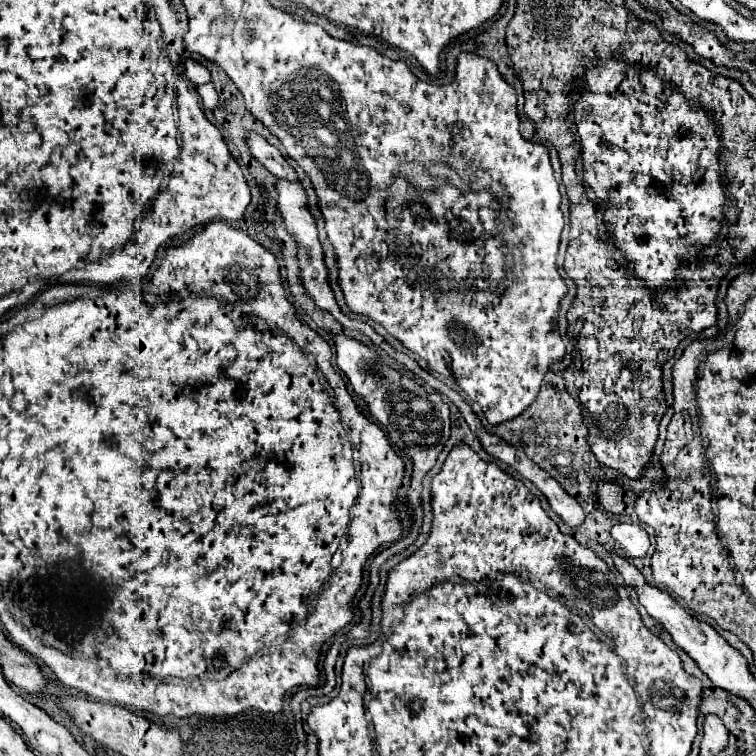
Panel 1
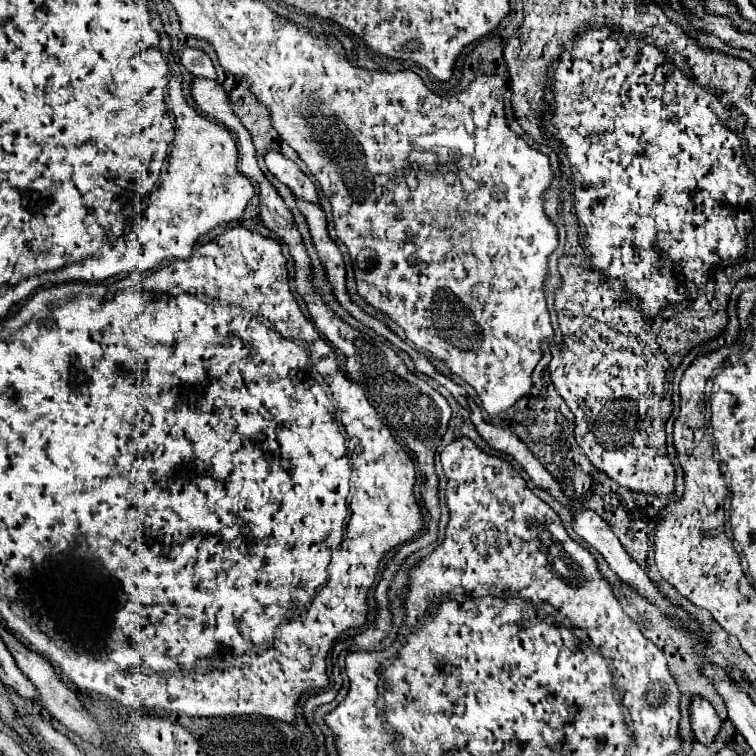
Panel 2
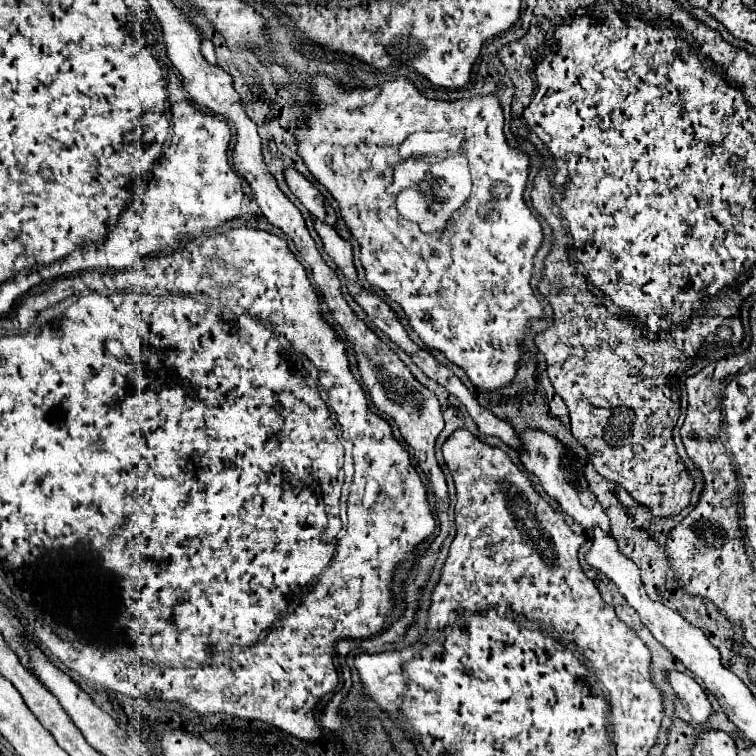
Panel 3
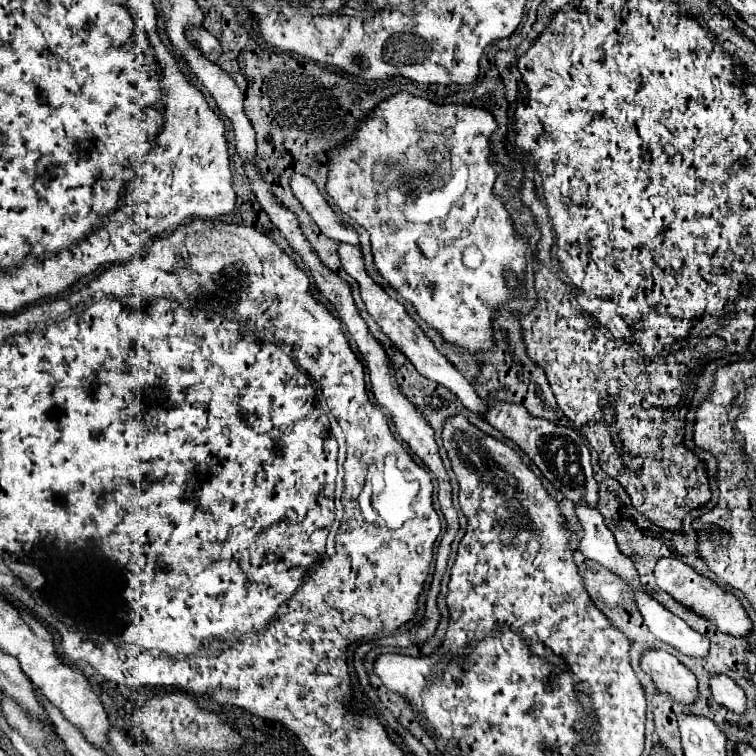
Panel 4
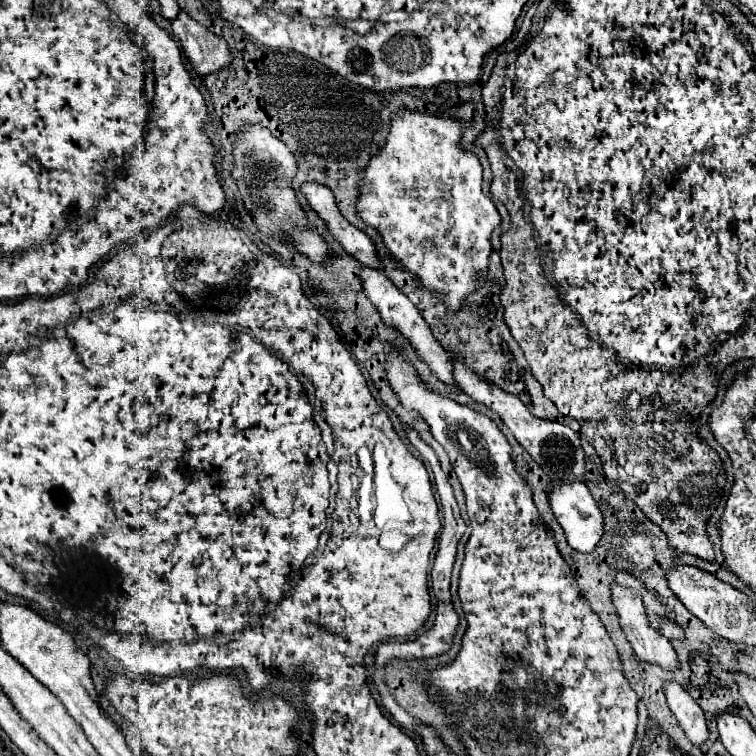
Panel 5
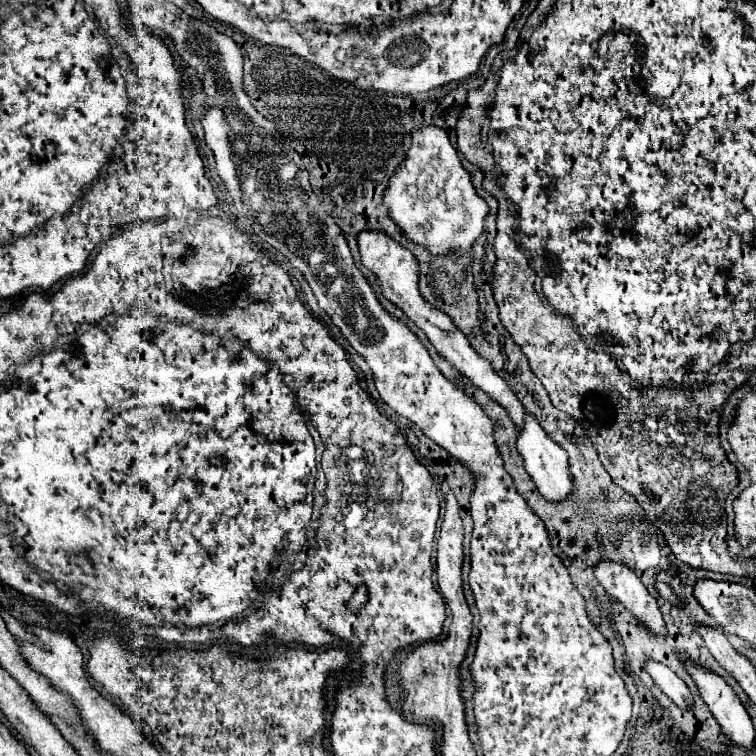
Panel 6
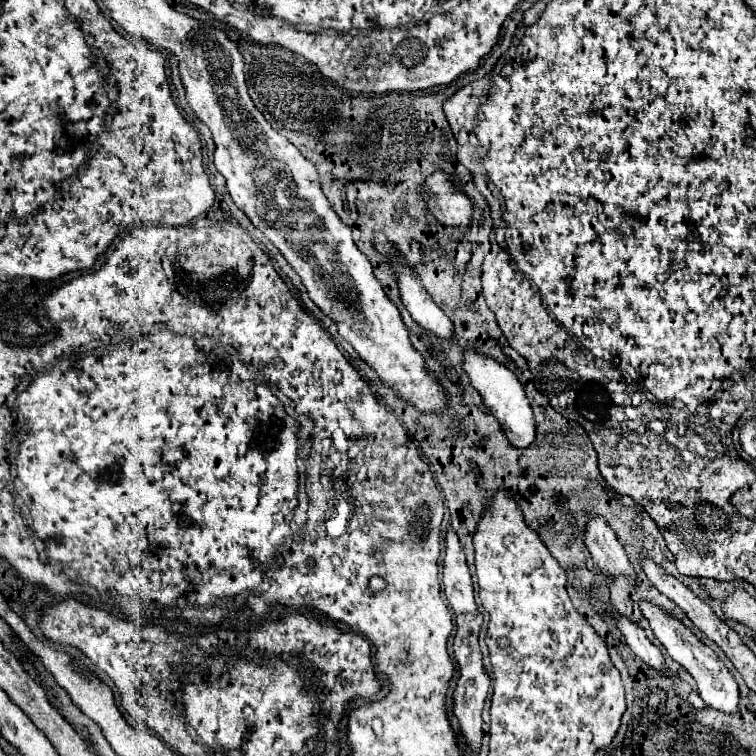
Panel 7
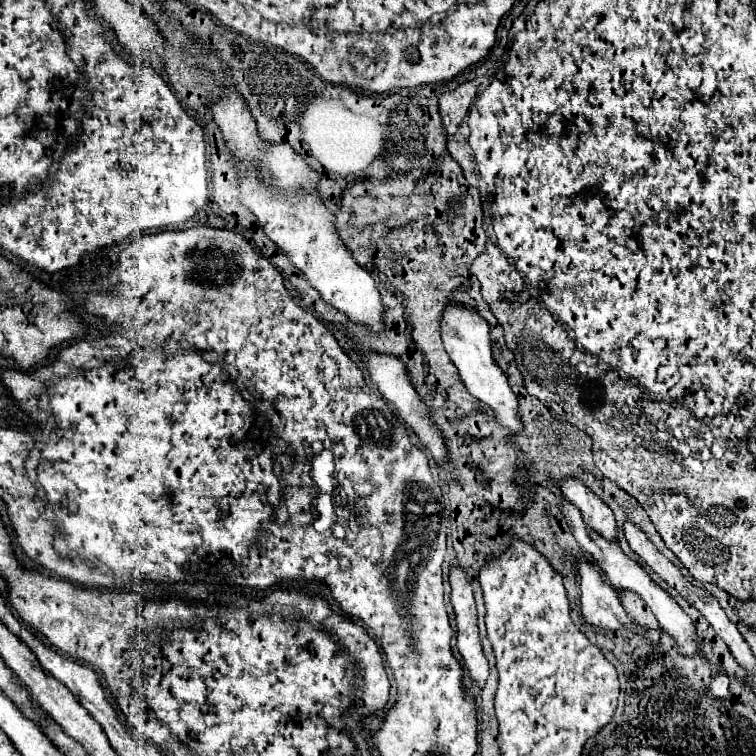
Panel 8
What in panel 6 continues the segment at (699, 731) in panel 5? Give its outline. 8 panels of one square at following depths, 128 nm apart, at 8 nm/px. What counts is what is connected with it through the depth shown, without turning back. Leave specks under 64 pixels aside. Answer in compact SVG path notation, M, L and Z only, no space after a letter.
M646 658L644 668L650 674L650 678L654 680L654 684L668 698L672 698L680 708L690 708L692 706L692 694L690 694L688 686L668 666L664 666L664 664L660 664L660 662L652 660L652 658Z

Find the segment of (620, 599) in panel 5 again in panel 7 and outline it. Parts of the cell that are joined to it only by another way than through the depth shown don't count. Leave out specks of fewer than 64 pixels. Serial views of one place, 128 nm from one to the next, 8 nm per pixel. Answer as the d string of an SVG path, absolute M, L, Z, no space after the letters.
M590 516L584 530L584 544L590 550L594 564L604 574L614 576L614 572L626 576L628 580L636 580L636 572L628 562L628 556L618 542L614 530L602 516Z

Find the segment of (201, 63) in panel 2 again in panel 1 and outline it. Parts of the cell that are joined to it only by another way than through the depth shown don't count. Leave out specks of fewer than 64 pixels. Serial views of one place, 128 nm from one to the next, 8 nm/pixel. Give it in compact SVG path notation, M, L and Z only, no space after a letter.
M190 56L184 60L184 70L186 70L186 76L188 76L196 86L210 82L210 70L208 70L204 64L200 64L198 60L190 58Z

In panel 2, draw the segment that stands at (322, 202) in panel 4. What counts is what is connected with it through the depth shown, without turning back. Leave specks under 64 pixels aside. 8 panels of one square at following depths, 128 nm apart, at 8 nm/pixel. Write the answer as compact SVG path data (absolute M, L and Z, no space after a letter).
M272 150L272 152L266 152L264 162L266 162L270 174L274 174L280 182L284 182L294 192L296 198L308 200L312 204L320 204L316 186L312 184L312 180L292 160L288 160L280 152Z

